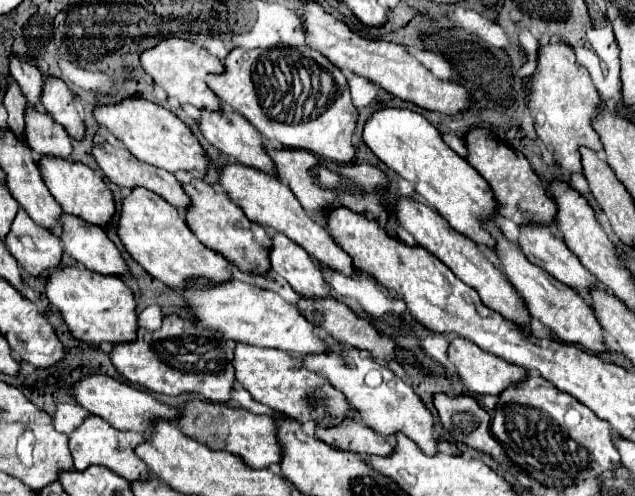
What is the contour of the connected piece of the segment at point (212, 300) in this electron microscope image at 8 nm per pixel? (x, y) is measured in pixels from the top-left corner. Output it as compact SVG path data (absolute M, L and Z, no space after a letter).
M192 280L188 292L184 292L184 300L190 304L190 310L198 318L200 326L220 332L230 340L266 348L280 348L302 356L328 352L324 340L314 334L314 326L304 318L304 314L300 314L294 304L286 302L276 292L262 290L254 284L240 280L230 280L224 284Z

